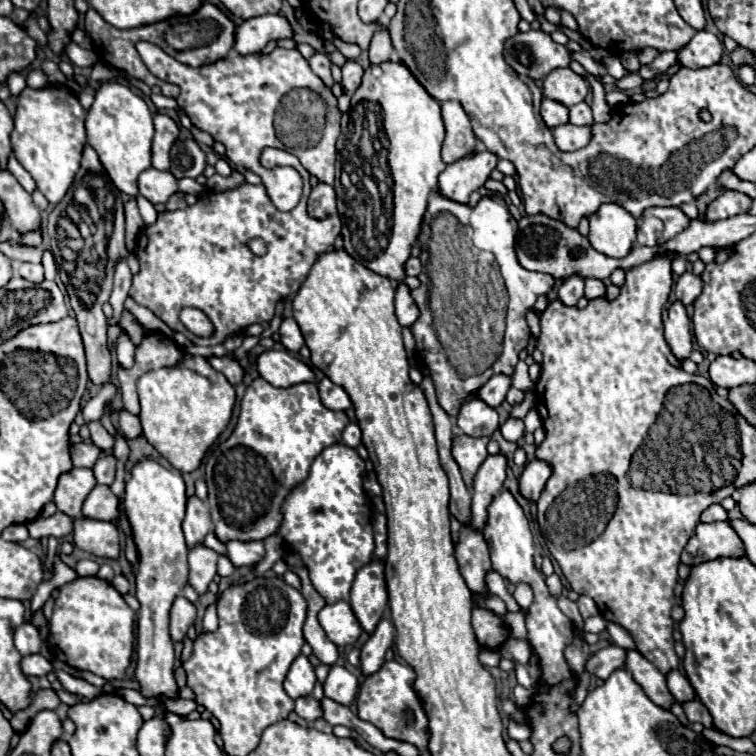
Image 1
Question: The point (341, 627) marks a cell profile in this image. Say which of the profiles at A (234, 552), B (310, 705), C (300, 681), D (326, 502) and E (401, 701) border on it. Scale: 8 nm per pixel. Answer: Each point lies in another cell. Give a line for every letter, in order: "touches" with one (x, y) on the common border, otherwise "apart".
A: apart
B: apart
C: apart
D: touches (337, 601)
E: apart

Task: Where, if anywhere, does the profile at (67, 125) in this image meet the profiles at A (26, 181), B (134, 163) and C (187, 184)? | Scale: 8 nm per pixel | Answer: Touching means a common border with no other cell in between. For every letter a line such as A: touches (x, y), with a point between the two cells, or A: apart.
A: touches (25, 170)
B: touches (85, 127)
C: apart

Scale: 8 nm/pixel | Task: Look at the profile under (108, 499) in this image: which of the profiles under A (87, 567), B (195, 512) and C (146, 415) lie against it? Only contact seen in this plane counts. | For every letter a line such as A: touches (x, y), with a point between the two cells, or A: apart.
A: apart
B: apart
C: apart

